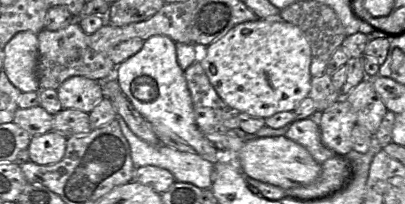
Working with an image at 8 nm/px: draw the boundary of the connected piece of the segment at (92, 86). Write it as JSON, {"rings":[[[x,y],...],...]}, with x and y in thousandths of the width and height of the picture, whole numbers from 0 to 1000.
{"rings":[[[180,373],[160,392],[141,436],[156,534],[190,534],[222,554],[259,480],[252,397],[202,373]]]}

